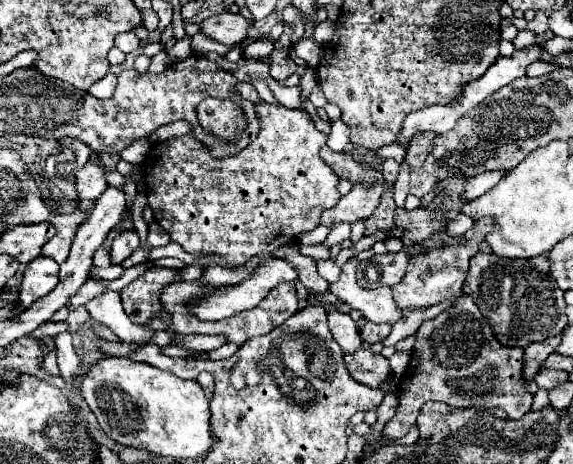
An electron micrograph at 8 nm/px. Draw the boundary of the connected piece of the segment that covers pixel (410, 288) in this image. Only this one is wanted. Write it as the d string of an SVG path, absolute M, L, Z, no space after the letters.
M479 219L475 221L475 225L465 233L467 237L467 245L453 245L453 247L443 247L443 249L435 249L429 253L419 253L409 261L407 273L401 279L401 283L393 285L393 299L397 303L397 307L403 309L427 309L431 305L437 305L441 301L459 297L463 291L463 283L467 277L467 269L469 269L469 259L479 251L479 243L485 239L485 235L493 229L493 219Z

